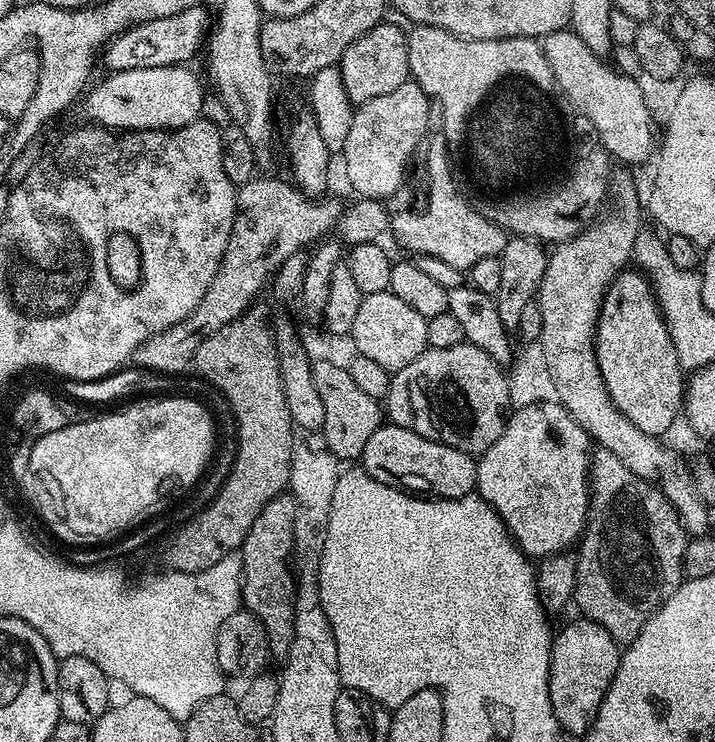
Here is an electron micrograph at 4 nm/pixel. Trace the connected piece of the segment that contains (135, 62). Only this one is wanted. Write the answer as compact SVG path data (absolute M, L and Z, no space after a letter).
M207 7L182 10L178 14L170 14L166 18L154 18L109 40L102 49L102 64L108 67L109 73L122 70L142 70L150 66L183 65L196 51L205 47L210 31L210 12Z

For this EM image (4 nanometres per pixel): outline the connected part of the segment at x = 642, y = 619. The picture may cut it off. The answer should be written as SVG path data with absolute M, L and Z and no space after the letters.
M596 450L590 456L590 499L588 501L588 525L584 527L584 535L578 541L578 555L576 556L576 595L574 597L575 607L580 607L579 615L585 620L592 620L598 626L602 626L610 635L612 635L617 644L627 646L631 644L634 638L638 638L638 634L646 626L646 622L650 619L664 603L668 601L677 592L685 579L683 556L686 543L686 533L679 514L674 510L674 506L670 506L670 502L660 492L659 488L654 484L649 484L647 480L638 478L630 470L626 470L626 466L622 466L622 462L618 462L618 458L614 458L614 454L603 450Z

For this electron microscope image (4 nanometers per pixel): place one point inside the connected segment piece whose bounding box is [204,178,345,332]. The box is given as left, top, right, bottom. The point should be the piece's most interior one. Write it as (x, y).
(273, 219)

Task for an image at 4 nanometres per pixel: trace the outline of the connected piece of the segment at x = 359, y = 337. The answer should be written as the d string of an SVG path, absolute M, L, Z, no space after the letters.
M379 292L365 296L362 306L358 306L358 314L354 318L354 326L350 333L350 341L359 355L378 362L390 374L410 366L414 358L418 358L428 348L426 342L427 318L418 314L407 302L402 302L392 292Z

